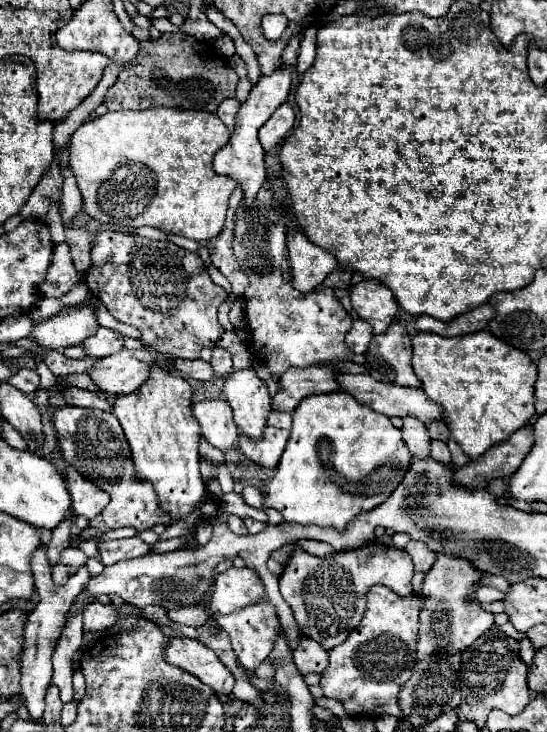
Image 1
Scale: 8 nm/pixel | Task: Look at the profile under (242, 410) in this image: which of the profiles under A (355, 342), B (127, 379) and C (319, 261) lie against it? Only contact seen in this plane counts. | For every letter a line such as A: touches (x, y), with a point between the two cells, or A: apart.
A: apart
B: apart
C: apart

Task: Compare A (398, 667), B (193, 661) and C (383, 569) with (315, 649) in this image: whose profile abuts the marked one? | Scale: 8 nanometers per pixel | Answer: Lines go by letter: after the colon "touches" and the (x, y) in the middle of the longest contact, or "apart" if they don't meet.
A: touches (328, 661)
B: apart
C: touches (315, 640)

